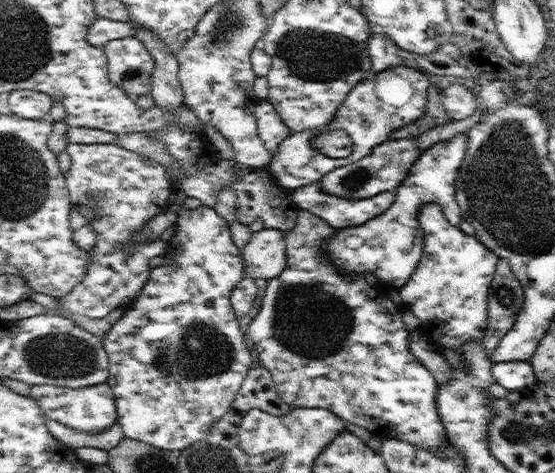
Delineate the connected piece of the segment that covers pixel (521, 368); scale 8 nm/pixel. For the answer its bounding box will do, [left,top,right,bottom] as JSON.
[491,361,536,390]

